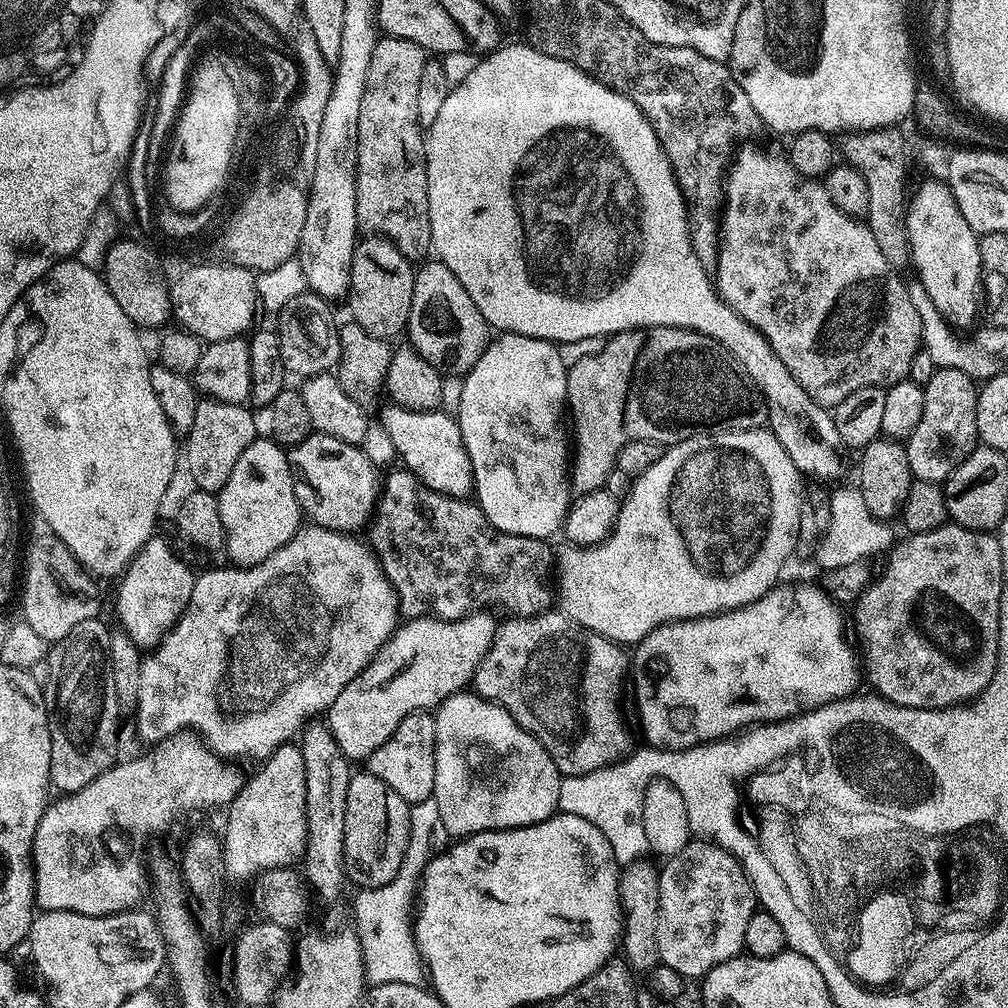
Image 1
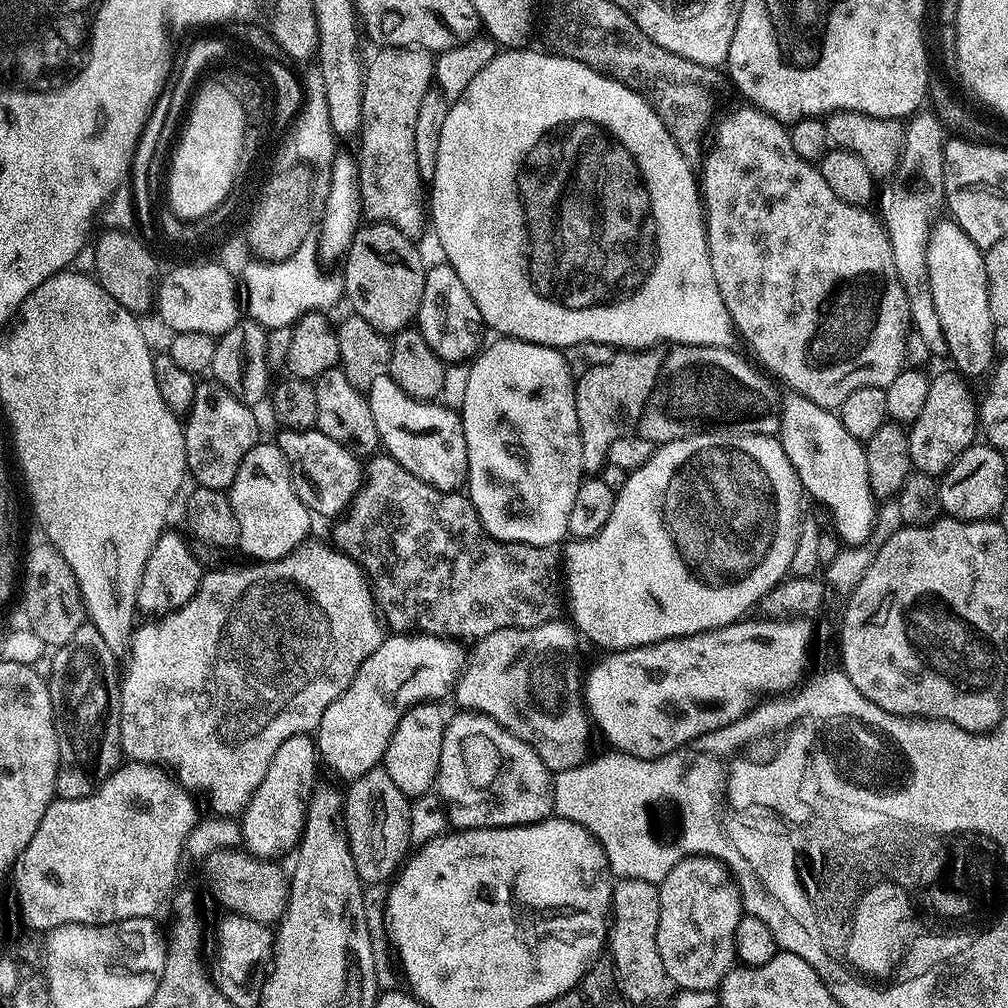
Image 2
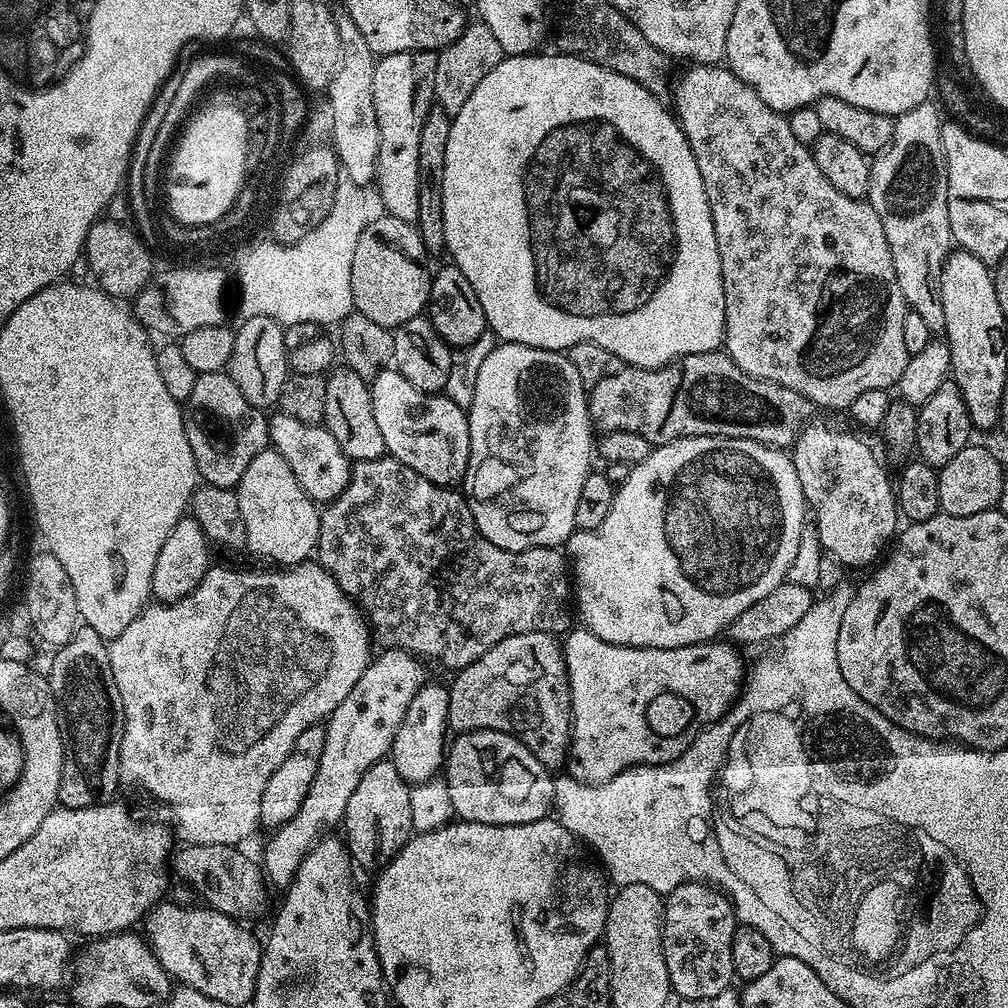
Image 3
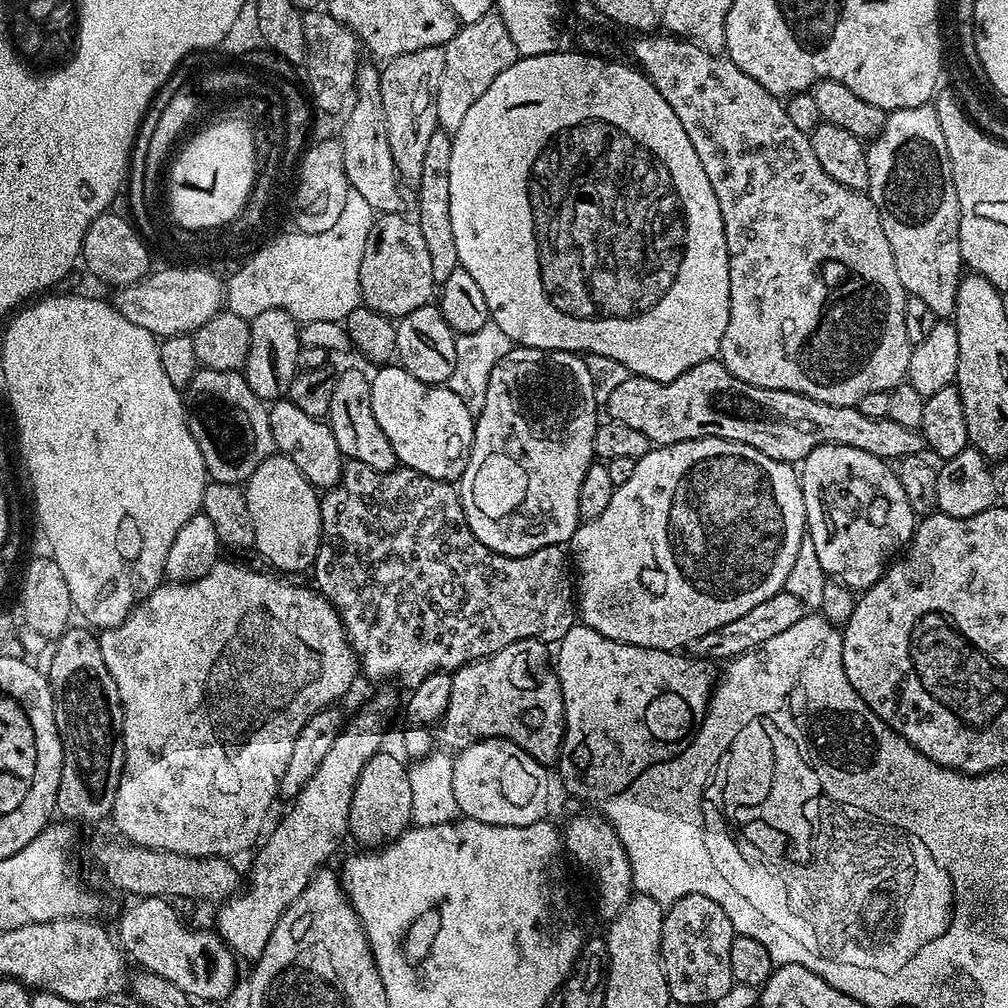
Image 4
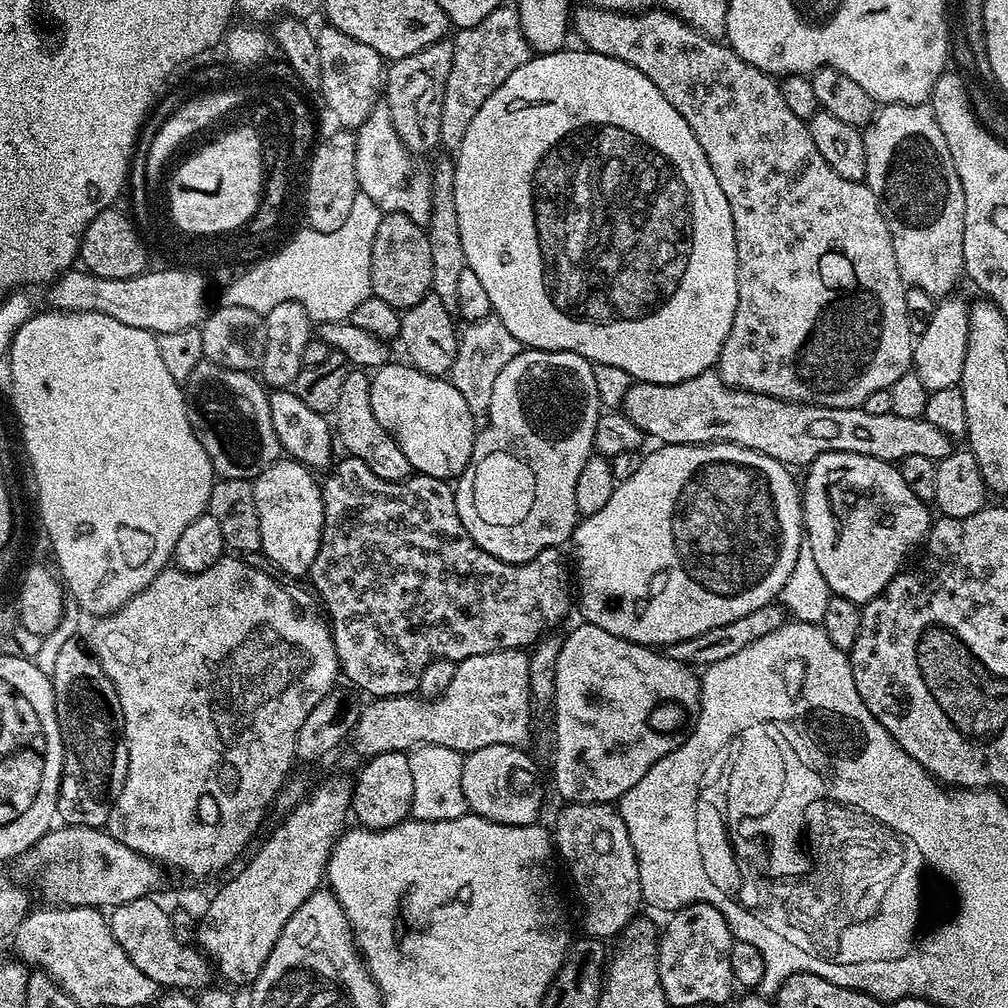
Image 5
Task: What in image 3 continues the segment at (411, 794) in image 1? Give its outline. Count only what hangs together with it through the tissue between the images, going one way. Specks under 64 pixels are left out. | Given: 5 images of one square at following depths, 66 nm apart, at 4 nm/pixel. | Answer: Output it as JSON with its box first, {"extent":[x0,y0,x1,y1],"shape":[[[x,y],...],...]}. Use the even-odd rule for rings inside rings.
{"extent":[390,682,450,785],"shape":[[[432,682],[424,683],[418,694],[414,694],[414,698],[408,703],[406,714],[402,718],[402,726],[398,726],[398,734],[392,743],[390,759],[398,774],[402,774],[402,778],[408,781],[409,785],[420,784],[435,777],[439,773],[436,771],[439,768],[441,771],[445,767],[446,741],[450,736],[449,706],[448,688]]]}

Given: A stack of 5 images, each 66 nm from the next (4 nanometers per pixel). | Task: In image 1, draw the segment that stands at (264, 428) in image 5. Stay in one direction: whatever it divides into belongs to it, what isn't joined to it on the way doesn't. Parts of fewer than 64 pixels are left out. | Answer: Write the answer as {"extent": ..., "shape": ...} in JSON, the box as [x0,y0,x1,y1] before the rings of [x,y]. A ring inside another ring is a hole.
{"extent":[182,398,258,493],"shape":[[[200,398],[196,401],[196,409],[194,410],[194,426],[190,426],[190,430],[186,433],[185,442],[182,444],[182,460],[188,463],[188,472],[192,475],[192,480],[197,489],[202,492],[219,493],[222,486],[226,486],[226,478],[230,478],[230,473],[234,471],[234,465],[238,462],[238,458],[242,458],[242,450],[246,450],[246,446],[250,446],[250,442],[258,439],[256,432],[256,420],[252,417],[253,409],[244,404],[231,404],[230,402],[222,402],[221,400],[209,400]]]}

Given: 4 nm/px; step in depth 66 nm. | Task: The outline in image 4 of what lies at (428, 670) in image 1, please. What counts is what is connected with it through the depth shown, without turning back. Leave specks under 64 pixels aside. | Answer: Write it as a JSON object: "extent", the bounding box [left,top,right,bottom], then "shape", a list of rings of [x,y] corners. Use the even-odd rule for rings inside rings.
{"extent":[215,687,396,962],"shape":[[[391,687],[381,688],[384,689],[374,693],[372,701],[340,729],[334,746],[330,746],[326,758],[322,758],[318,770],[314,770],[314,778],[310,778],[291,801],[292,809],[277,822],[276,829],[267,833],[268,841],[266,836],[255,849],[256,857],[252,860],[252,873],[246,876],[246,887],[217,907],[220,909],[216,912],[215,931],[241,961],[255,962],[260,957],[262,950],[266,950],[266,942],[270,942],[270,934],[274,934],[274,926],[278,926],[278,918],[282,918],[294,898],[302,894],[312,875],[329,863],[340,839],[349,835],[348,815],[354,786],[366,762],[381,751],[384,716],[396,708],[396,696],[388,689]]]}

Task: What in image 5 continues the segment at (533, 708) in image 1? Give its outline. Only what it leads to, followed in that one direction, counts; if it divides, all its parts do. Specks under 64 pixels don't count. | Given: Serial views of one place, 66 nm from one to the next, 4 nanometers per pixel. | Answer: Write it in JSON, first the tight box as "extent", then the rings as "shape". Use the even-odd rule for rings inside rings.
{"extent":[350,648,533,758],"shape":[[[503,648],[500,652],[478,654],[474,658],[459,661],[454,670],[454,678],[450,686],[440,696],[425,702],[419,695],[381,696],[373,699],[359,709],[356,725],[350,733],[350,745],[360,758],[377,756],[383,752],[408,752],[421,744],[430,746],[446,746],[446,750],[454,750],[467,754],[474,750],[482,750],[486,746],[510,746],[524,748],[533,739],[530,710],[530,674],[528,673],[527,651],[519,648]]]}

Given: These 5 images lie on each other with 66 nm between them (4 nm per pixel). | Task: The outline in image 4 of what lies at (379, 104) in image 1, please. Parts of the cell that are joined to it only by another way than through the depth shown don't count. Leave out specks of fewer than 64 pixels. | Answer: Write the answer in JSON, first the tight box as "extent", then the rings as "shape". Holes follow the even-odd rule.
{"extent":[379,48,444,177],"shape":[[[427,48],[410,54],[395,56],[379,69],[382,110],[386,116],[386,138],[390,154],[401,177],[419,177],[422,170],[422,154],[430,134],[437,131],[435,98],[438,94],[438,78],[442,74],[444,49]]]}

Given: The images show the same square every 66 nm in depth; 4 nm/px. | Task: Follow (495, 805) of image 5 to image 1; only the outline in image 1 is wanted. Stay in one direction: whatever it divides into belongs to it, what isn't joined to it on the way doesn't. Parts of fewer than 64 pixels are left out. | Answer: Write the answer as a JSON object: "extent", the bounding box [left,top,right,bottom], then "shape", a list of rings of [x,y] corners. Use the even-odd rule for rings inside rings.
{"extent":[432,690,562,838],"shape":[[[465,690],[456,692],[450,698],[446,698],[435,709],[436,718],[436,769],[434,770],[434,790],[432,799],[438,802],[438,814],[442,817],[442,823],[446,825],[449,837],[463,838],[473,836],[479,832],[497,832],[507,828],[521,828],[542,822],[546,818],[556,815],[562,804],[562,777],[558,766],[554,766],[554,758],[528,733],[522,725],[517,724],[516,719],[507,712],[501,704],[495,704],[492,700],[484,700],[477,696],[475,691]]]}

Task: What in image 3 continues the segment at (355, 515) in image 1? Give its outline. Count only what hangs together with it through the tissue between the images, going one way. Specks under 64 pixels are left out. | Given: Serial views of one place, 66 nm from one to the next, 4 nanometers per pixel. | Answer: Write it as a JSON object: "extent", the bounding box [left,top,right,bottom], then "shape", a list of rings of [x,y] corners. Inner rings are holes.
{"extent":[268,410,352,505],"shape":[[[276,410],[268,416],[268,442],[275,452],[286,458],[290,470],[294,470],[294,478],[298,478],[298,486],[302,486],[317,505],[337,500],[342,490],[346,490],[348,479],[352,476],[352,464],[327,428],[298,422],[298,418],[290,418],[290,414]]]}

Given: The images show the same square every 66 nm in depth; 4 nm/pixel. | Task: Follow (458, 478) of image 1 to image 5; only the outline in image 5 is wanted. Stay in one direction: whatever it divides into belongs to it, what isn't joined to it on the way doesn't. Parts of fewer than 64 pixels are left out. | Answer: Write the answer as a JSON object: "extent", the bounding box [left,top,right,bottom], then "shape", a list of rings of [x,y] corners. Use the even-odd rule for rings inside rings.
{"extent":[370,362,478,482],"shape":[[[389,362],[371,373],[370,406],[374,406],[374,418],[382,422],[382,426],[392,433],[398,442],[402,454],[406,454],[406,462],[410,462],[413,473],[430,478],[438,478],[449,482],[455,481],[466,470],[472,461],[472,451],[478,431],[477,417],[470,412],[466,400],[455,389],[452,382],[443,376],[431,376],[419,372],[407,362],[395,364]]]}

